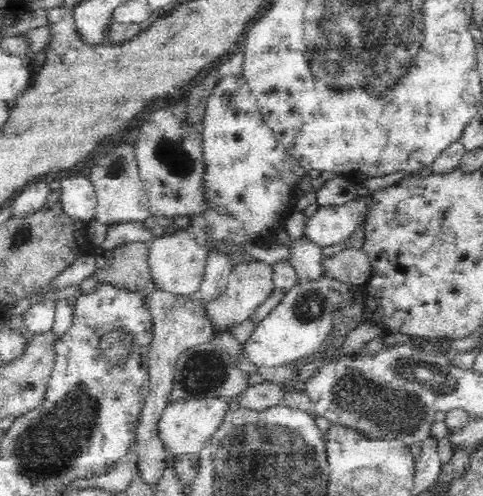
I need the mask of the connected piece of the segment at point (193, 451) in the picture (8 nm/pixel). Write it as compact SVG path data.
M222 398L179 399L170 402L163 410L155 428L168 455L174 459L184 455L198 455L224 421L229 409L228 403L228 400Z

